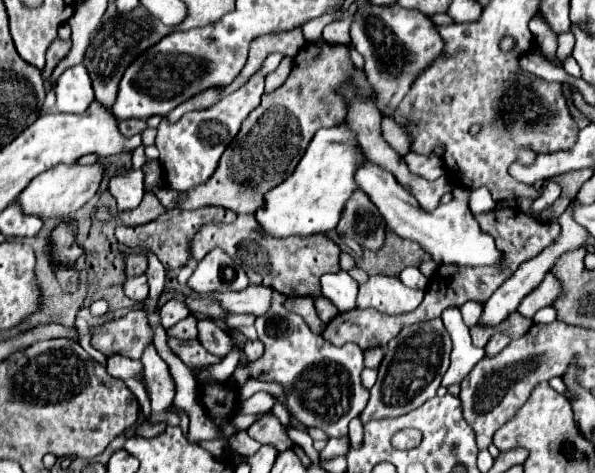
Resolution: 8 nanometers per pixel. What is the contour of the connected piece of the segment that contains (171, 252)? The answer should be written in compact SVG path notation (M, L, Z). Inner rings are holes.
M204 206L204 208L198 208L198 210L174 208L174 210L168 210L166 214L162 214L160 218L156 218L148 224L142 224L142 226L134 226L134 228L116 226L116 238L118 238L120 244L130 246L130 248L138 246L138 244L152 248L166 270L178 272L182 266L192 262L190 244L192 244L196 230L200 230L200 226L210 224L210 222L234 222L234 220L236 220L236 214L232 210L224 210L224 208L218 208L218 206Z

